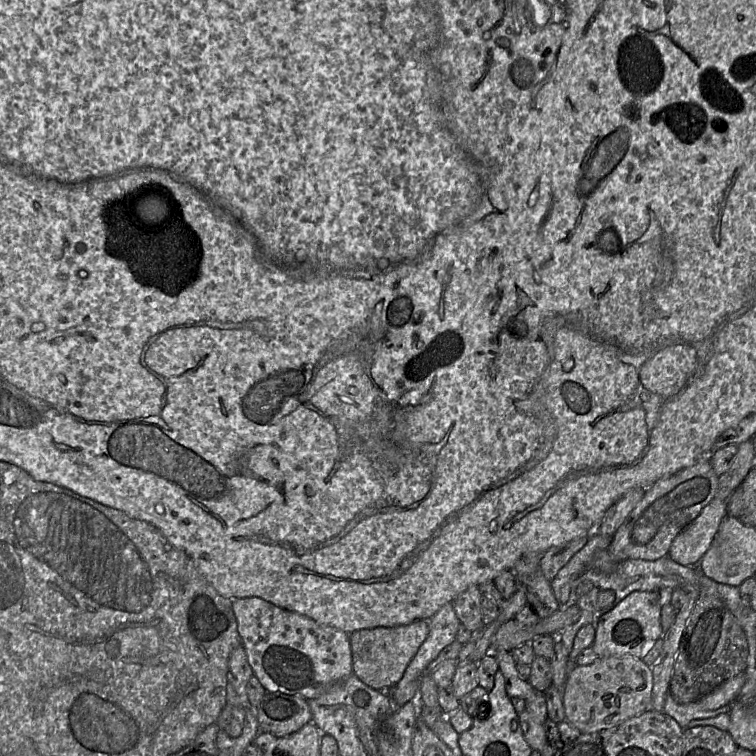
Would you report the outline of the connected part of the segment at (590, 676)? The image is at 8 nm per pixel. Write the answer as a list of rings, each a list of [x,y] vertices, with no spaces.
[[[631,655],[599,657],[590,665],[570,665],[563,687],[566,721],[583,734],[598,732],[650,710],[652,667]]]

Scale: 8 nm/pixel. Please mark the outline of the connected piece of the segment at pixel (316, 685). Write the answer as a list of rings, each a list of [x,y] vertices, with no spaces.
[[[258,597],[236,598],[232,604],[248,662],[253,674],[267,692],[300,696],[310,700],[323,693],[326,687],[343,681],[352,674],[351,647],[346,632],[317,623],[311,618],[280,608]]]

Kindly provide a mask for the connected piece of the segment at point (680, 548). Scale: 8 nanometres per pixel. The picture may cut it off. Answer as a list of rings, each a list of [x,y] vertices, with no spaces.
[[[713,499],[699,516],[673,540],[669,557],[675,562],[695,567],[710,548],[719,526],[727,516],[727,501]]]

